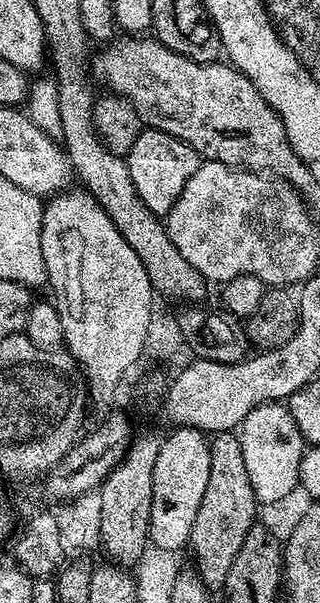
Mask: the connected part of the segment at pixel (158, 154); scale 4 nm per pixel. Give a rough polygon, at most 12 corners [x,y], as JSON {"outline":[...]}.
{"outline":[[143,129],[124,159],[140,200],[169,213],[200,165],[191,146]]}

